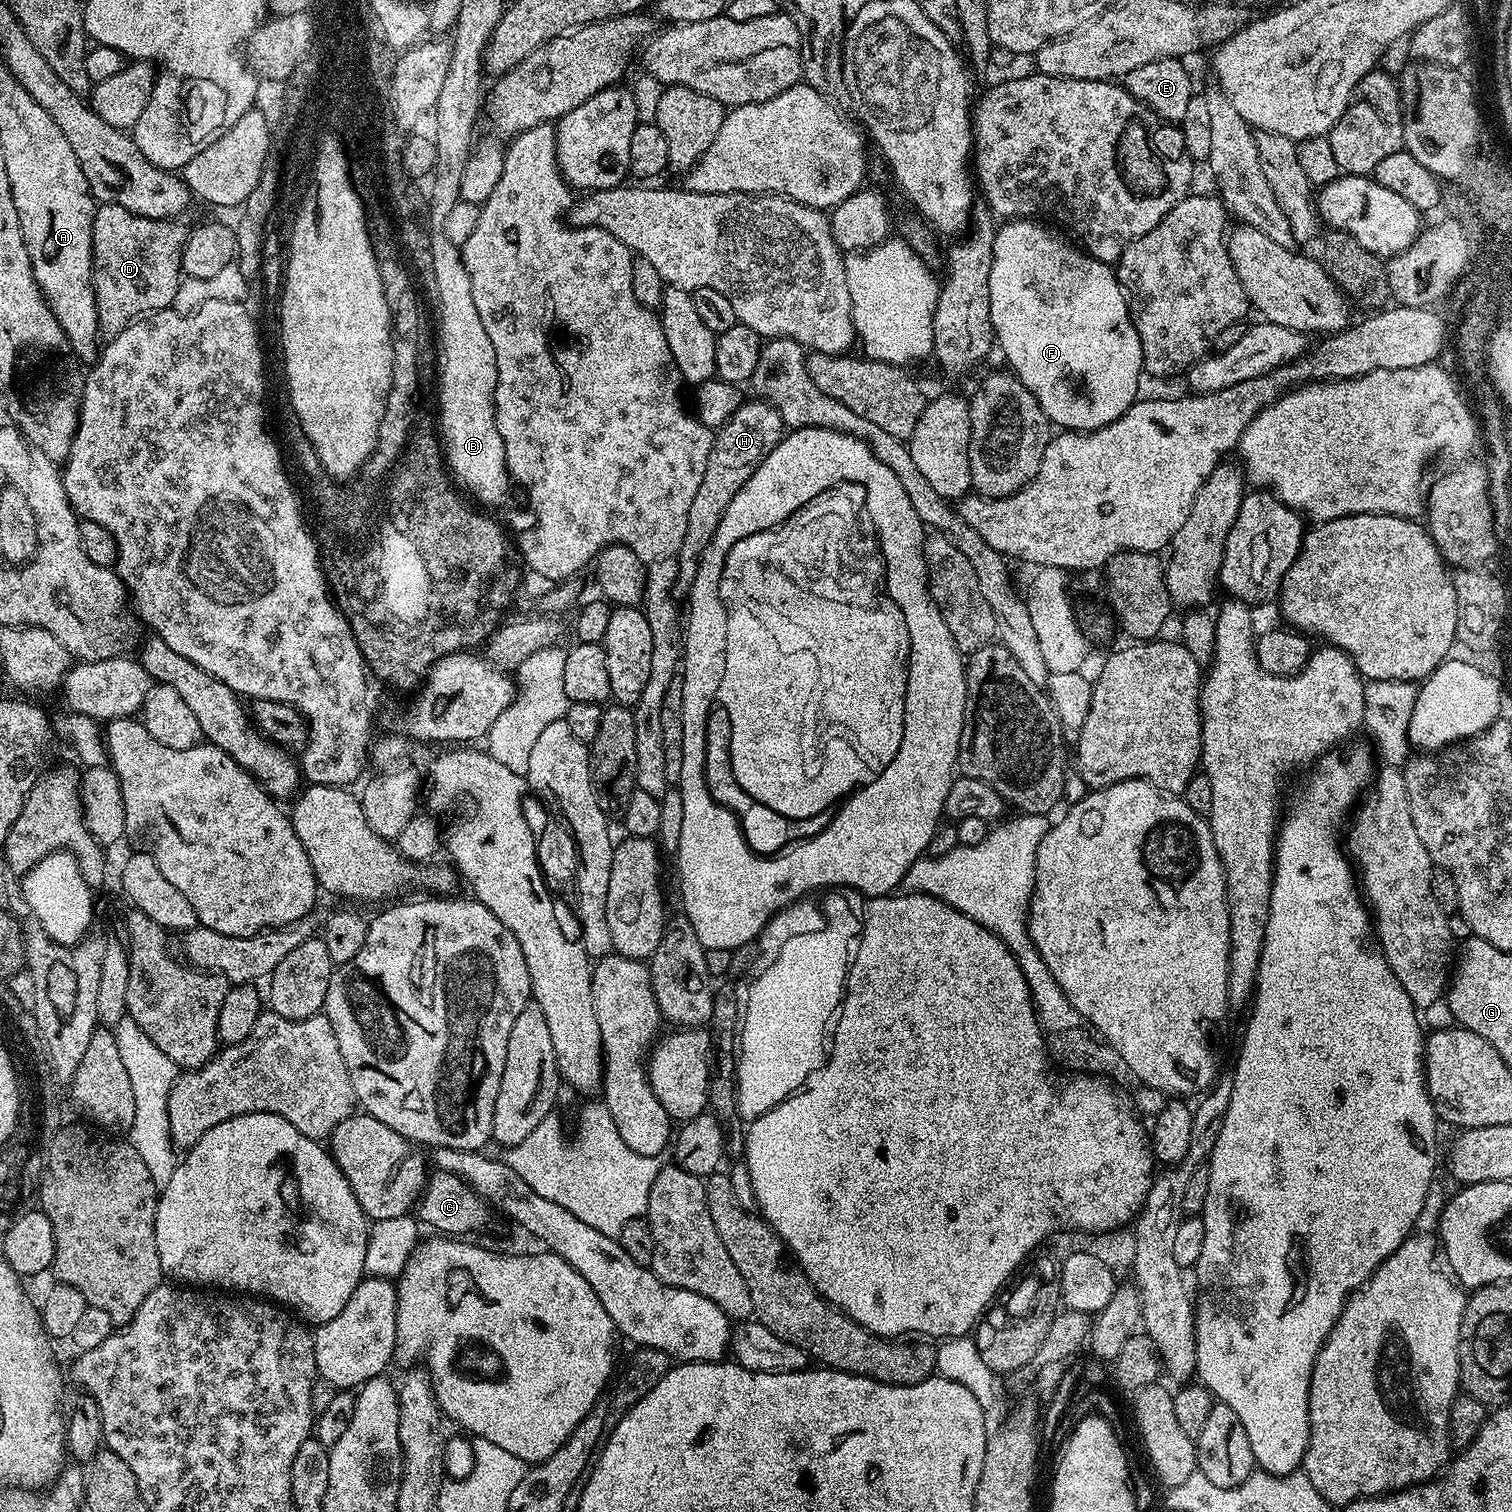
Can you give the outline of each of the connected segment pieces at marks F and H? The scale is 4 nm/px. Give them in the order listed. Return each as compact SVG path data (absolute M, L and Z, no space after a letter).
M1012 218L1001 223L996 229L994 262L990 266L990 322L994 340L998 348L1004 351L1005 358L1008 359L1007 367L1023 382L1026 390L1030 390L1030 394L1034 394L1038 406L1042 406L1042 410L1057 429L1070 432L1093 432L1117 420L1131 404L1136 403L1138 399L1136 391L1140 388L1140 376L1142 377L1144 372L1142 342L1138 338L1136 327L1132 324L1126 293L1120 287L1120 281L1116 279L1113 265L1094 259L1084 251L1083 247L1077 246L1075 243L1067 244L1058 233L1051 232L1050 229L1043 228L1040 224L1043 223L1032 218Z
M752 398L741 404L740 408L734 410L734 414L722 425L712 438L712 449L710 458L706 458L706 474L702 474L702 483L698 485L698 491L694 494L694 503L690 506L690 514L686 517L686 538L682 538L682 550L678 554L678 574L676 585L672 588L672 595L677 598L687 597L690 586L694 582L694 574L698 574L698 562L702 558L702 550L714 538L714 530L718 530L718 522L722 522L722 514L726 514L726 506L730 506L734 494L746 486L750 474L758 470L758 466L778 446L778 442L784 439L786 427L778 410L769 403L759 398Z

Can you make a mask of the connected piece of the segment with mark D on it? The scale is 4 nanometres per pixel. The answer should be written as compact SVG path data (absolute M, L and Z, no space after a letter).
M100 204L97 207L92 231L92 285L101 337L111 338L122 334L125 326L133 320L138 320L149 312L172 308L182 279L182 250L188 233L189 229L183 228L175 219L155 220L136 216L117 204Z

